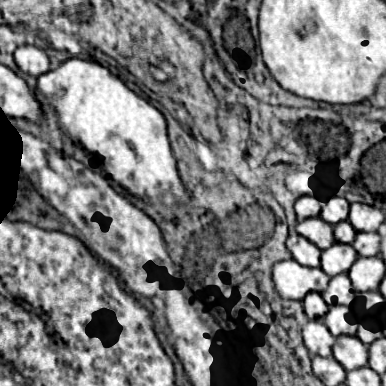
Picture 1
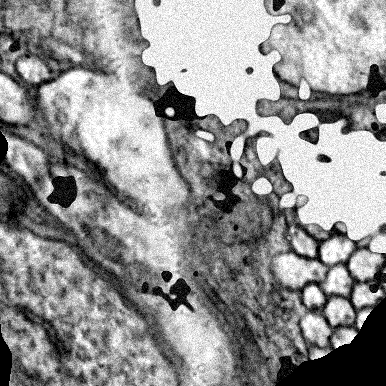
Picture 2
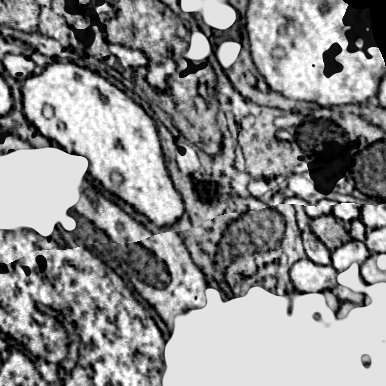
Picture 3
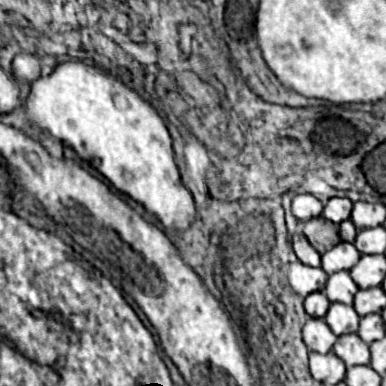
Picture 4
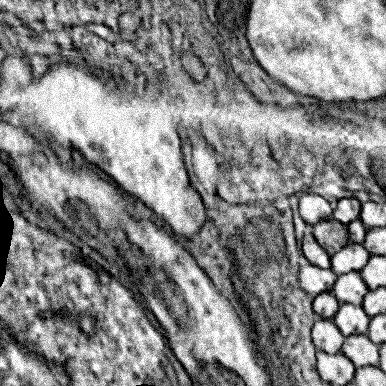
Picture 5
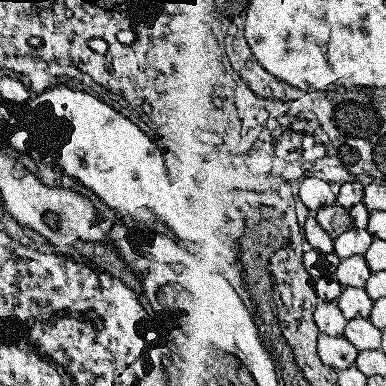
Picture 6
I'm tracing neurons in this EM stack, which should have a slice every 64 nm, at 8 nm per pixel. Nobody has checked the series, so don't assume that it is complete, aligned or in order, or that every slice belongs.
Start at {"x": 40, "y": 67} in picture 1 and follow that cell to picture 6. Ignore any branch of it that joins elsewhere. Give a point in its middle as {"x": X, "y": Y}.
{"x": 13, "y": 91}

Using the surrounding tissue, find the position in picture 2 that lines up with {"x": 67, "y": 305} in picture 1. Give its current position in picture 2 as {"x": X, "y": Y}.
{"x": 69, "y": 314}

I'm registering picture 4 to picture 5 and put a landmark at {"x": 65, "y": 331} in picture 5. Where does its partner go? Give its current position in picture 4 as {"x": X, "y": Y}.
{"x": 57, "y": 330}

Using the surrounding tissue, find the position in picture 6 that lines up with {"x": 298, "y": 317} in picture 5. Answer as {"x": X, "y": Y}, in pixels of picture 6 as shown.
{"x": 300, "y": 302}

